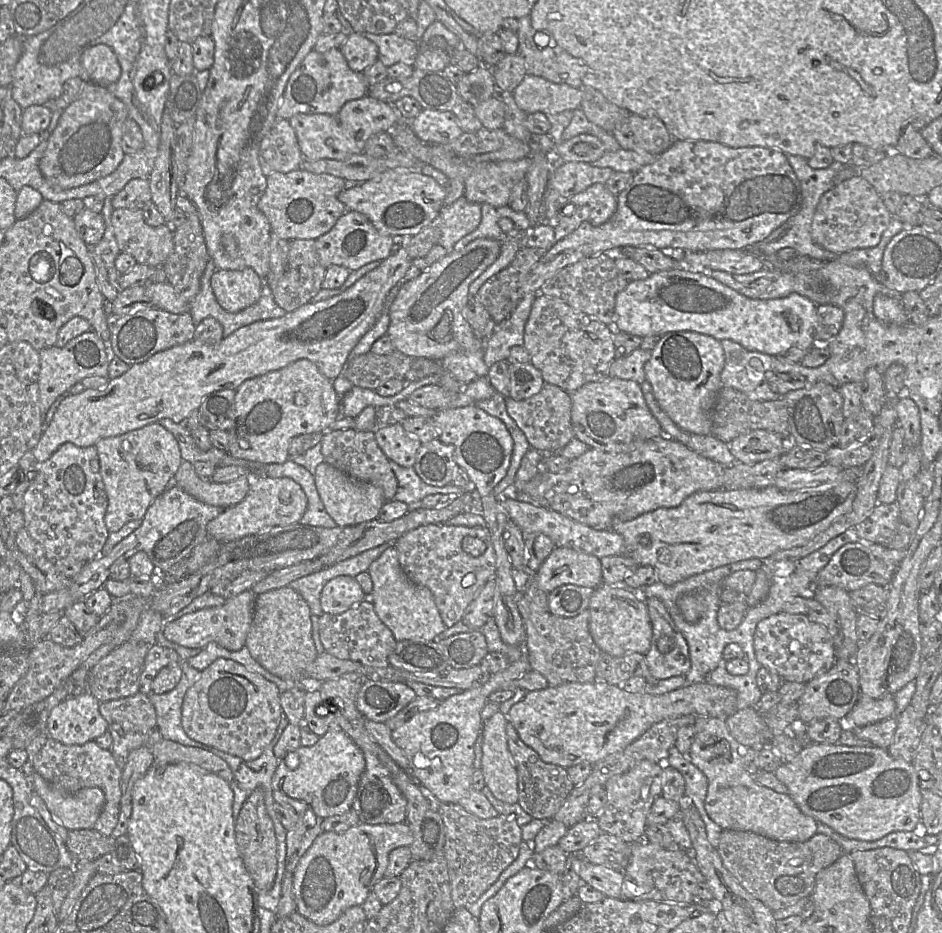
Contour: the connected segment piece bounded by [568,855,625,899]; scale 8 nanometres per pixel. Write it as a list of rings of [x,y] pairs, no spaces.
[[[568,855],[572,867],[582,882],[600,891],[605,897],[622,898],[624,874],[621,871],[593,864],[580,855]]]

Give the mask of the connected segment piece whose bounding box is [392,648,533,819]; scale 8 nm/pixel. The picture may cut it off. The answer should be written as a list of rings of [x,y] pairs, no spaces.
[[[527,652],[509,666],[492,674],[489,680],[480,687],[465,690],[441,701],[437,707],[420,712],[392,731],[392,738],[406,755],[413,778],[430,791],[442,803],[462,806],[466,811],[481,819],[498,816],[486,796],[472,786],[474,746],[481,732],[481,711],[487,703],[488,696],[497,691],[503,684],[523,676],[531,669]]]

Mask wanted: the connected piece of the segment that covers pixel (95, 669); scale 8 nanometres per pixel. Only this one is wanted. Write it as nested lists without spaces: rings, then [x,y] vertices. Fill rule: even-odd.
[[[126,642],[111,651],[89,670],[88,692],[100,702],[139,692],[140,676],[150,646]]]

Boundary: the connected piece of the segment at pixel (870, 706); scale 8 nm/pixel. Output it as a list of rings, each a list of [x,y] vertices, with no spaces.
[[[886,695],[880,699],[860,696],[850,711],[850,721],[855,727],[864,727],[892,718],[895,713],[894,695]]]

